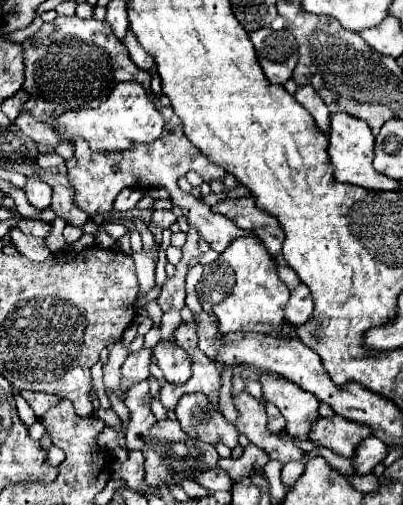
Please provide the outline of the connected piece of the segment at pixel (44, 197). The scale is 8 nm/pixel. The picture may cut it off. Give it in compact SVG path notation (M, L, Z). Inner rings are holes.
M29 178L27 180L27 186L25 186L25 194L31 202L31 206L43 210L51 204L51 186L37 180L37 178Z

